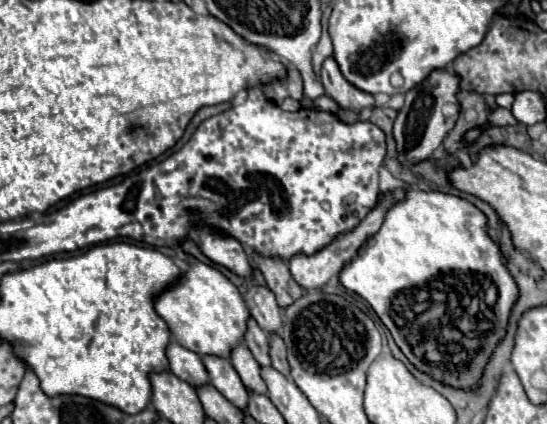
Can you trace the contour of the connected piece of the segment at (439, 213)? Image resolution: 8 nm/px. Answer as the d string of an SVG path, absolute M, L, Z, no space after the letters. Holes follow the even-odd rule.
M412 188L406 192L404 202L398 202L388 210L380 232L358 250L358 256L348 266L342 268L340 282L372 306L416 370L446 386L468 392L480 388L482 374L494 350L506 336L510 314L518 300L518 286L506 266L502 248L488 236L486 216L464 198ZM428 282L434 288L432 300L424 300L424 286Z

